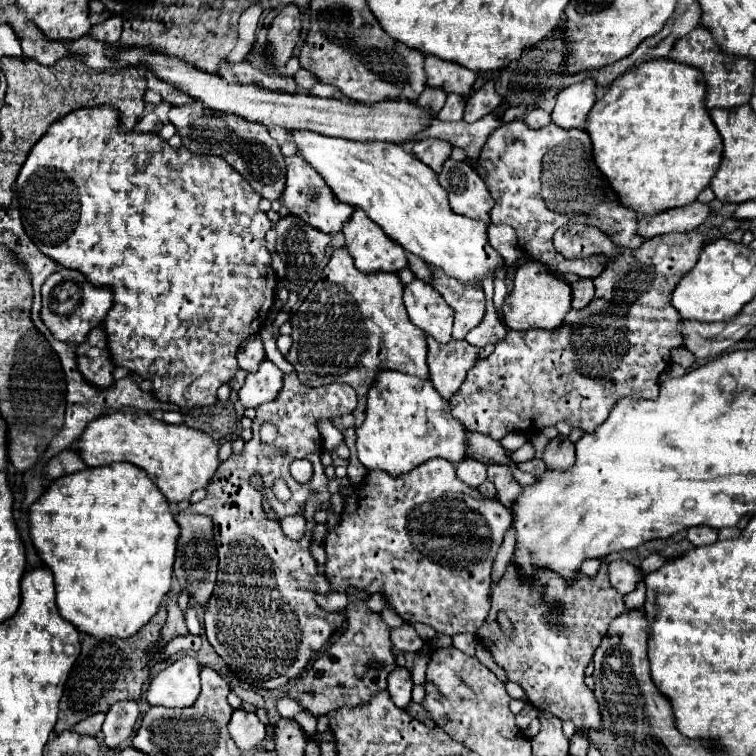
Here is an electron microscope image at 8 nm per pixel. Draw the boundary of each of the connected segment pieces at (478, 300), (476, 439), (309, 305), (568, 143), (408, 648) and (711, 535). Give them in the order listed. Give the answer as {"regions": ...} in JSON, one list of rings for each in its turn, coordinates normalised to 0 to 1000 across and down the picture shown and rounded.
{"regions":[[[[567,352],[570,357],[570,378],[589,394],[589,399],[602,410],[602,429],[599,429],[599,447],[602,450],[612,450],[618,444],[618,439],[628,431],[636,429],[639,418],[642,418],[642,392],[639,392],[639,381],[636,378],[615,378],[612,373],[604,373],[604,368],[594,368],[594,362],[583,362],[583,357],[573,357],[573,352]]],[[[618,571],[620,579],[620,606],[628,606],[634,611],[642,611],[642,614],[673,614],[676,608],[668,603],[668,593],[655,585],[652,579],[642,579],[636,574],[626,574],[626,571]]],[[[448,328],[382,423],[388,455],[377,474],[388,481],[396,503],[411,513],[440,505],[462,508],[472,519],[472,540],[464,548],[440,556],[443,566],[451,571],[478,561],[485,540],[485,519],[504,489],[525,489],[567,503],[562,442],[541,426],[530,392],[533,376],[525,362],[480,362],[467,352],[462,333]]],[[[692,159],[665,164],[644,183],[642,193],[636,196],[628,225],[639,235],[639,241],[644,243],[649,259],[655,262],[649,294],[652,296],[673,296],[684,310],[687,325],[692,331],[697,331],[705,339],[705,344],[721,349],[724,354],[729,352],[729,357],[758,360],[766,368],[790,368],[803,354],[803,344],[758,347],[758,344],[745,341],[731,328],[729,317],[731,317],[734,304],[753,296],[753,294],[774,294],[774,296],[790,299],[795,307],[800,307],[811,317],[811,323],[816,328],[837,331],[851,323],[851,315],[843,315],[843,307],[840,307],[843,304],[843,283],[819,270],[813,254],[806,249],[798,230],[790,225],[784,206],[782,206],[782,185],[774,172],[763,172],[763,169],[745,172],[734,164],[726,164],[716,172],[702,172],[694,167]]],[[[544,825],[517,833],[517,849],[530,862],[552,862],[560,854],[560,847],[554,844],[554,839],[546,833]]],[[[927,693],[927,696],[917,696],[917,698],[911,698],[909,712],[911,712],[911,717],[914,717],[917,722],[933,722],[933,720],[943,720],[943,717],[948,717],[948,714],[951,714],[948,706],[951,706],[951,701],[943,701],[940,696]]]]}

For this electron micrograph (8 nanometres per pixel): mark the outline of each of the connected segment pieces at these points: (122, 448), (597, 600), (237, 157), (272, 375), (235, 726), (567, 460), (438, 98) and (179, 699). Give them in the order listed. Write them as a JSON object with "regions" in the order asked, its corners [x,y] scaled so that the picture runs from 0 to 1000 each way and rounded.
{"regions":[[[[149,545],[149,550],[134,550],[112,566],[97,593],[118,619],[173,611],[194,627],[202,627],[205,643],[226,667],[237,667],[258,648],[271,646],[290,619],[290,587],[284,582],[263,569],[247,566],[245,561],[218,561],[197,548]]],[[[800,746],[784,770],[758,775],[742,788],[737,788],[737,759],[729,754],[713,754],[705,770],[694,770],[684,759],[668,759],[649,780],[649,810],[644,823],[657,823],[657,812],[668,810],[679,825],[679,841],[663,839],[649,854],[649,865],[671,889],[673,899],[694,913],[708,937],[724,939],[742,952],[755,952],[761,958],[761,971],[774,974],[779,984],[784,984],[779,968],[795,966],[795,942],[784,913],[776,910],[771,899],[774,884],[803,839],[806,823],[827,807],[824,788],[806,775]]],[[[263,135],[247,140],[229,140],[224,159],[242,183],[242,193],[255,204],[284,204],[298,209],[329,243],[353,265],[369,265],[377,249],[377,212],[369,190],[356,180],[353,169],[340,161],[327,161],[308,151],[282,151]]],[[[348,476],[343,492],[327,497],[324,511],[316,516],[316,529],[324,540],[340,540],[343,534],[366,526],[372,511],[374,511],[372,489],[358,476]]],[[[311,939],[303,955],[303,971],[316,987],[316,992],[332,992],[351,979],[353,966],[351,958],[335,942]]],[[[731,579],[721,590],[718,611],[726,619],[755,619],[761,614],[761,587],[753,579]]],[[[562,116],[560,124],[557,124],[554,132],[552,132],[552,140],[562,140],[562,146],[567,143],[570,151],[578,153],[578,148],[581,148],[581,146],[586,143],[586,138],[589,138],[589,130],[591,130],[591,124],[589,124],[586,119],[570,119],[570,116]]],[[[242,868],[234,876],[224,876],[224,881],[202,897],[194,913],[194,929],[200,934],[247,937],[255,934],[263,913],[263,876],[261,870]]]]}

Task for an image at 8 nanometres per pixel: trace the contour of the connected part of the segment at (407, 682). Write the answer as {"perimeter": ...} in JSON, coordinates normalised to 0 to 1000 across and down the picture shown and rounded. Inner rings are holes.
{"perimeter":[[[522,884],[515,892],[515,921],[520,923],[525,937],[538,937],[544,931],[544,910],[546,910],[546,899],[541,886],[536,884]]]}

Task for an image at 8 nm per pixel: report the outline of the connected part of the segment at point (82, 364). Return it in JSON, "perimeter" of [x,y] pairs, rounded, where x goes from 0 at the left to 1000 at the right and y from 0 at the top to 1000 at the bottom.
{"perimeter":[[[134,431],[123,434],[118,439],[118,447],[102,458],[102,487],[107,489],[107,497],[128,513],[144,513],[149,505],[149,479],[142,463],[139,437]]]}

